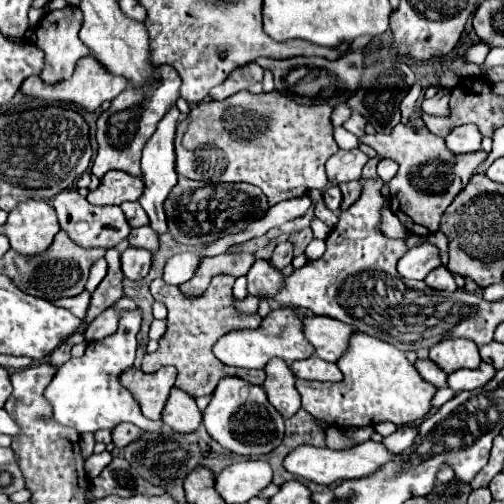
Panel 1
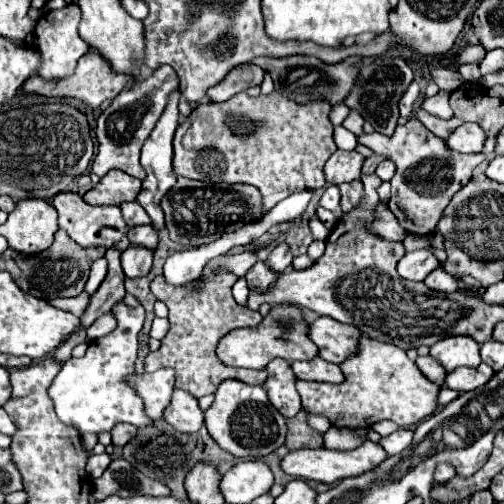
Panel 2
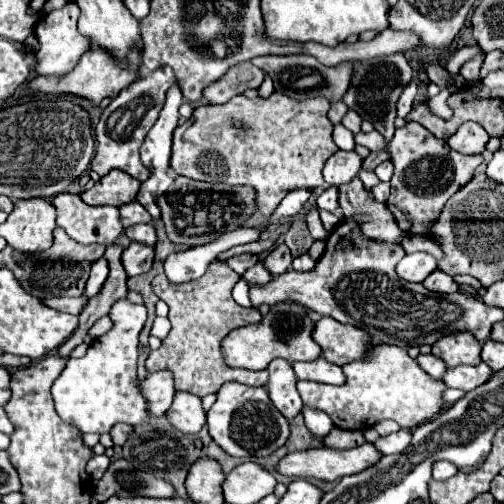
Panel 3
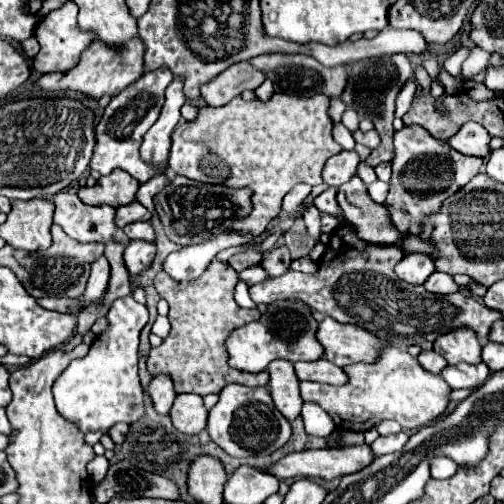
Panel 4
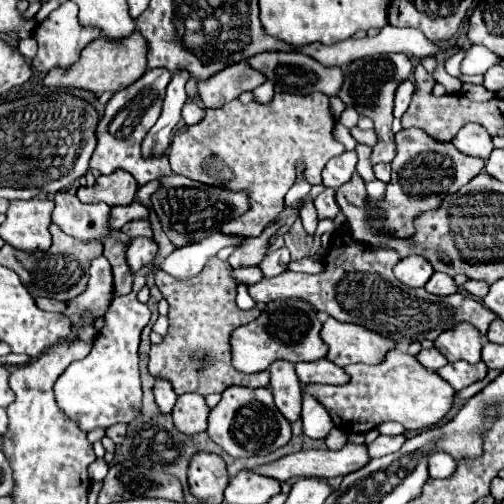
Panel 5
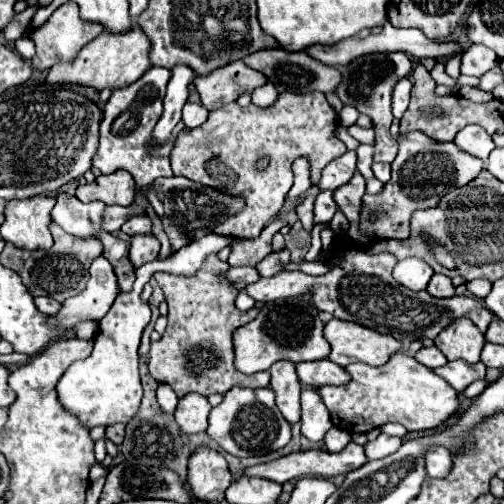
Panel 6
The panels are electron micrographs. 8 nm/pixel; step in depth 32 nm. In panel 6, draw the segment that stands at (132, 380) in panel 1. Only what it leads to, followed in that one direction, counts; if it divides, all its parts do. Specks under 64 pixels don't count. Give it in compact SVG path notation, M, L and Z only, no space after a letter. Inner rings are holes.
M162 382L158 384L158 388L156 388L156 398L158 398L158 404L160 404L162 412L166 412L166 414L174 414L178 396L174 394L174 390L172 390L168 384L162 384Z

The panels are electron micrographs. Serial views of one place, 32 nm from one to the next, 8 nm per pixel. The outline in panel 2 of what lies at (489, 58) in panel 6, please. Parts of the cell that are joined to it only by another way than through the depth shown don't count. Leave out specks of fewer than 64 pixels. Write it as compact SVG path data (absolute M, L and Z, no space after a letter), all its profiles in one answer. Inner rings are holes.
M464 64L464 66L458 68L458 72L464 76L464 80L470 80L470 82L478 82L480 80L478 64Z

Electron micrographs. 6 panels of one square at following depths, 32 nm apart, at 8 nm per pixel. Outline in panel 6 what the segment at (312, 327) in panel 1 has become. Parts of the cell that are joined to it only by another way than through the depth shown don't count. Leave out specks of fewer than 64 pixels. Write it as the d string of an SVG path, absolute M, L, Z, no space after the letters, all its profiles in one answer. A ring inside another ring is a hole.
M336 318L326 322L324 338L332 348L328 358L338 366L348 366L352 362L380 366L388 362L392 352L402 348L402 344L388 334L380 334L360 324L342 322Z

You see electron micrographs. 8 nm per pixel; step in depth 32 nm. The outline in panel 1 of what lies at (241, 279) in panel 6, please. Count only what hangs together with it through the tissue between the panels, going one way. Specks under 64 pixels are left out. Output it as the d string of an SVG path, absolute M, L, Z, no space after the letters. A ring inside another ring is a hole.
M256 260L248 272L248 294L260 300L258 314L264 318L272 312L274 296L284 288L286 274L274 268L268 260Z

